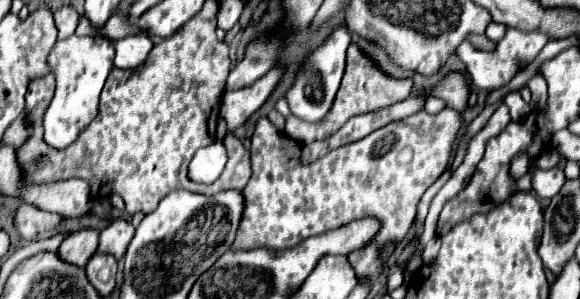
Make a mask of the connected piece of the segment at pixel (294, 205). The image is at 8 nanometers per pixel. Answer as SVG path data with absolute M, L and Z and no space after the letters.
M445 108L435 116L421 110L303 166L299 164L301 144L277 132L267 118L259 118L251 138L253 176L243 190L245 212L231 250L265 246L275 250L295 248L309 236L339 228L363 216L375 216L383 222L379 234L371 244L347 256L357 278L369 278L373 282L383 268L383 262L377 258L379 246L405 238L421 196L445 172L461 126L463 116L453 108Z

